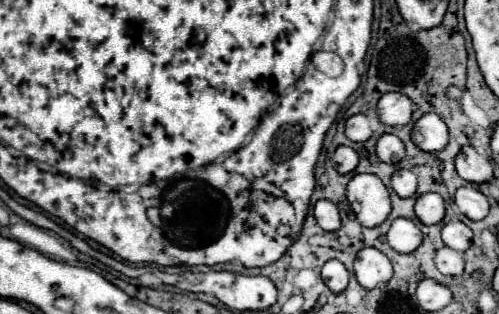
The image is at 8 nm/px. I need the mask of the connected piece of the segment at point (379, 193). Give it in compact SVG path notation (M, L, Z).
M356 173L348 183L346 197L350 203L360 203L360 213L356 217L364 227L376 227L384 223L392 209L386 185L372 173Z

